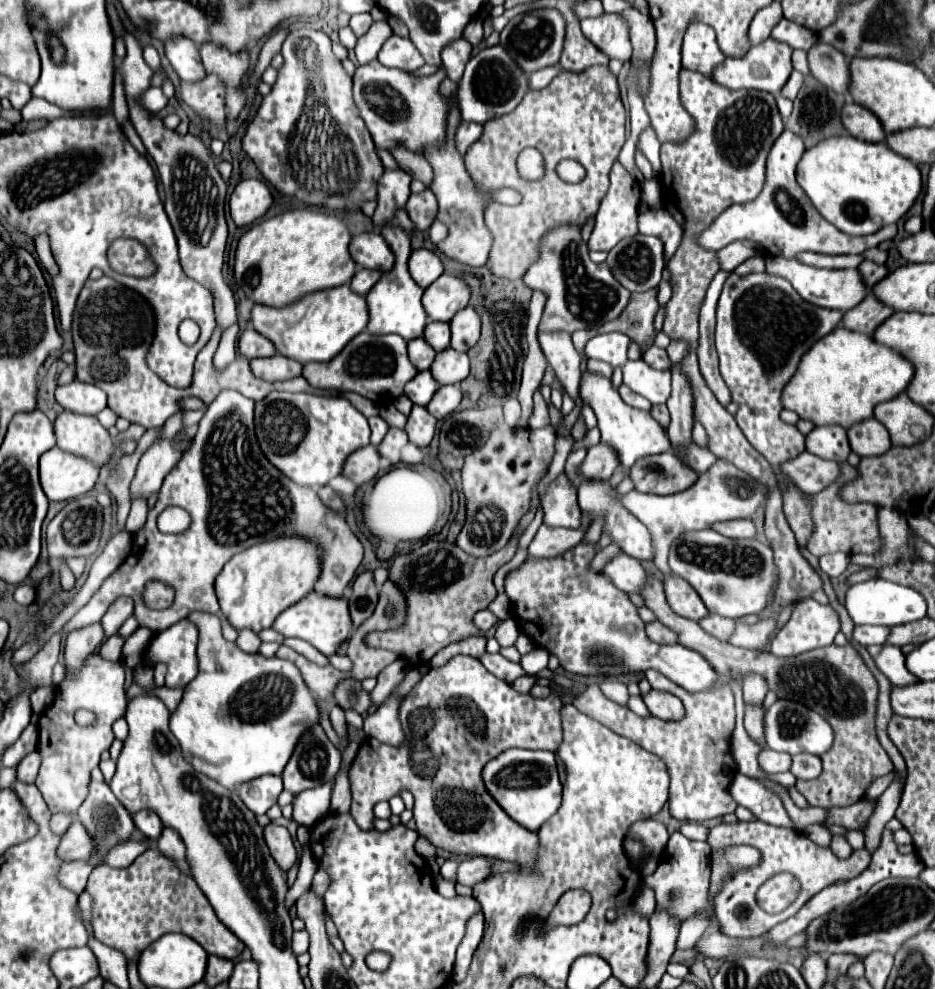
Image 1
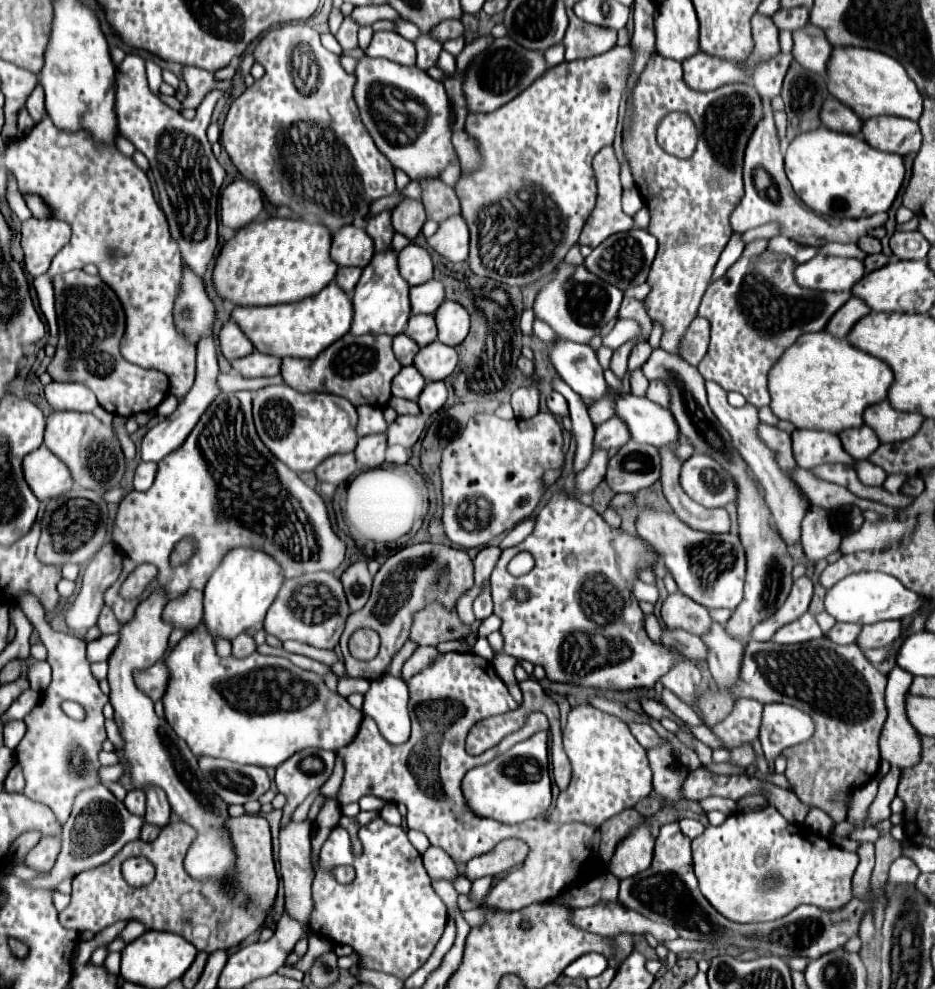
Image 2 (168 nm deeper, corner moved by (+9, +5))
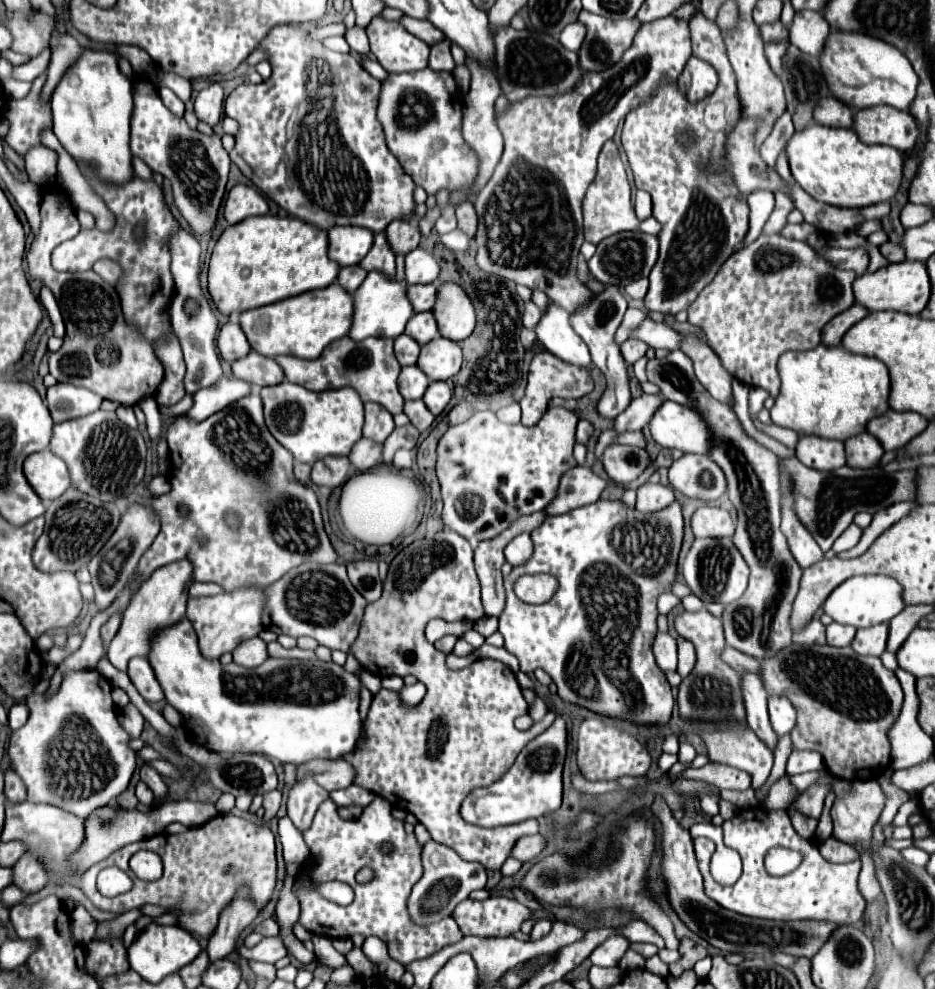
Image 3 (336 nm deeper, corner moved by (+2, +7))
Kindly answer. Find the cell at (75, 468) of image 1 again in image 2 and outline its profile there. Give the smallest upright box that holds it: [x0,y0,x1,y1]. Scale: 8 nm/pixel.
[23,445,73,501]

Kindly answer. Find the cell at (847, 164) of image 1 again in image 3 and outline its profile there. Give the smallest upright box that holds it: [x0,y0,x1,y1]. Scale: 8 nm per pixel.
[788,125,904,209]

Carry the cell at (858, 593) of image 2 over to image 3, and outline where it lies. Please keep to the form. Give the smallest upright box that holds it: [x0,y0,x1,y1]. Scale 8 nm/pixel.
[824,575,906,629]

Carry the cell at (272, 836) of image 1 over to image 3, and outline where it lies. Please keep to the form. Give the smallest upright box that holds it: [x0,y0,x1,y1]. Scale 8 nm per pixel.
[80,815,278,937]

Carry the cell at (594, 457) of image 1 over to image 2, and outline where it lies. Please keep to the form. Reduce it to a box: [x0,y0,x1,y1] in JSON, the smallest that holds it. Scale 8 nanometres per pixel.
[595,415,631,449]

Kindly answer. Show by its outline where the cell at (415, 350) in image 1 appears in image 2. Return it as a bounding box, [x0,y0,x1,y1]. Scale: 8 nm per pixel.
[393,335,419,365]

